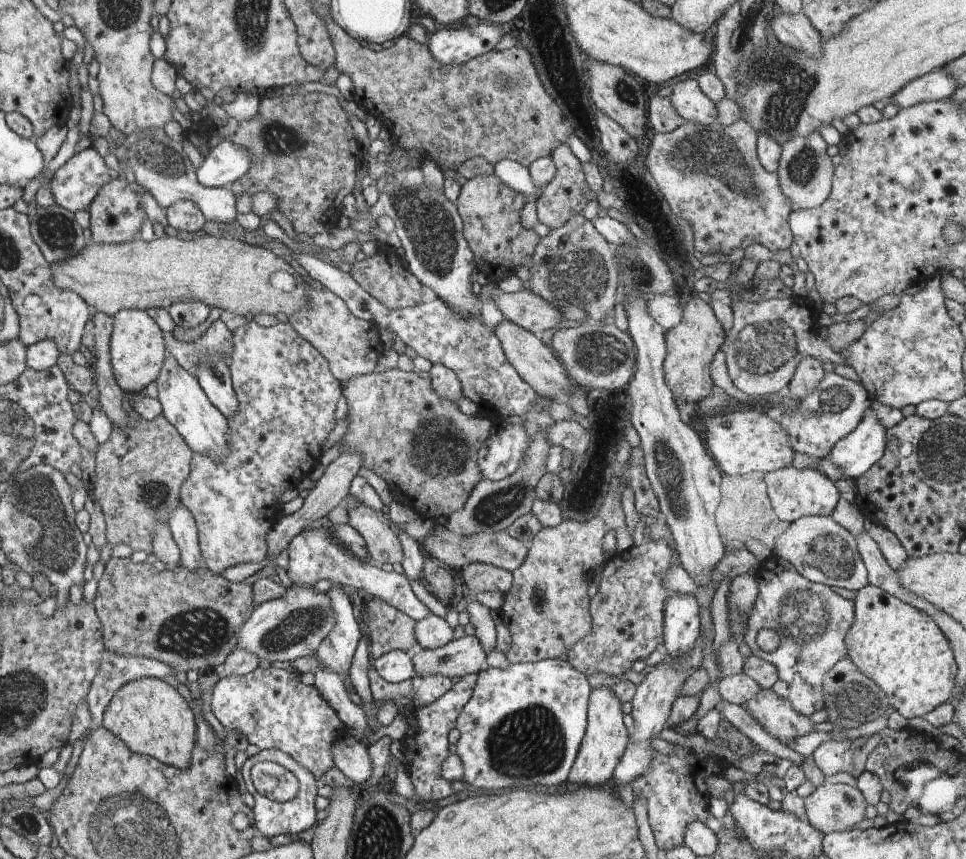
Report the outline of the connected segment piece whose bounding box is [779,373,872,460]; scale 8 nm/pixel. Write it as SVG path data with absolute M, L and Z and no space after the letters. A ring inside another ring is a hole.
M826 373L814 391L799 400L798 410L784 412L779 421L789 435L790 448L795 453L826 459L842 438L849 436L862 421L872 399L864 386L835 373Z

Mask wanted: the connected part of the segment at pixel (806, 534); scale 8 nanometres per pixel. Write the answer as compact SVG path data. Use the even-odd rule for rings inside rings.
M830 515L800 518L790 524L773 547L774 554L790 562L804 579L857 591L869 585L868 572L857 550L856 540Z

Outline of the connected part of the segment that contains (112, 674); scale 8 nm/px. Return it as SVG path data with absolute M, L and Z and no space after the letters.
M106 649L100 673L93 682L87 698L94 725L100 727L100 724L103 724L103 713L114 698L116 690L120 690L130 680L154 677L163 681L168 676L176 674L168 664L160 660L140 656L123 656Z

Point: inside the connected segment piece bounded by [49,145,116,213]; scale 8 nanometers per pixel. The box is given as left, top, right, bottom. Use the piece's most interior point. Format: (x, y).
(75, 186)

